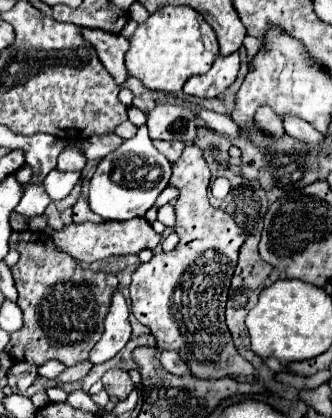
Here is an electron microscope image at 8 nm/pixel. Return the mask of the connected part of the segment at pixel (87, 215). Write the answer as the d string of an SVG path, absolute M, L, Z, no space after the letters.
M78 198L78 202L74 204L74 222L102 222L104 218L100 218L98 214L94 214L88 206L88 202L84 198Z

